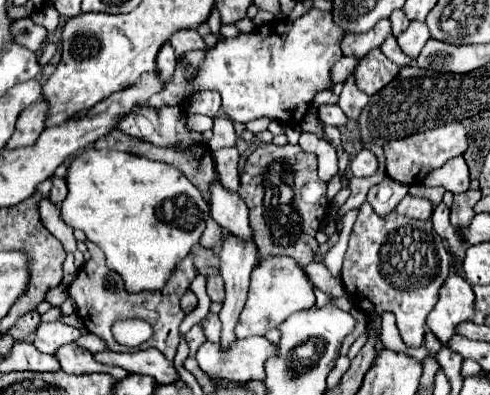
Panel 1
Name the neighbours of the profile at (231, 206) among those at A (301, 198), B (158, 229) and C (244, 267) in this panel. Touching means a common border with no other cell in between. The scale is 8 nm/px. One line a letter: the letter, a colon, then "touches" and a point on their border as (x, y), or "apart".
A: touches (248, 212)
B: touches (209, 209)
C: touches (238, 237)

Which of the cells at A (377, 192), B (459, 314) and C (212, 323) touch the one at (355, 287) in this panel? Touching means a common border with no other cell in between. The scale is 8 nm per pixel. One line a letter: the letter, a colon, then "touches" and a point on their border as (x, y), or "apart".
A: touches (375, 211)
B: touches (437, 300)
C: apart

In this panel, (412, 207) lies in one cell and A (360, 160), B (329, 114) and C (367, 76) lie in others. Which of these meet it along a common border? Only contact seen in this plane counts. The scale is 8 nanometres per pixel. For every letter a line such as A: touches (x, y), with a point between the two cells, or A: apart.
A: apart
B: apart
C: apart

